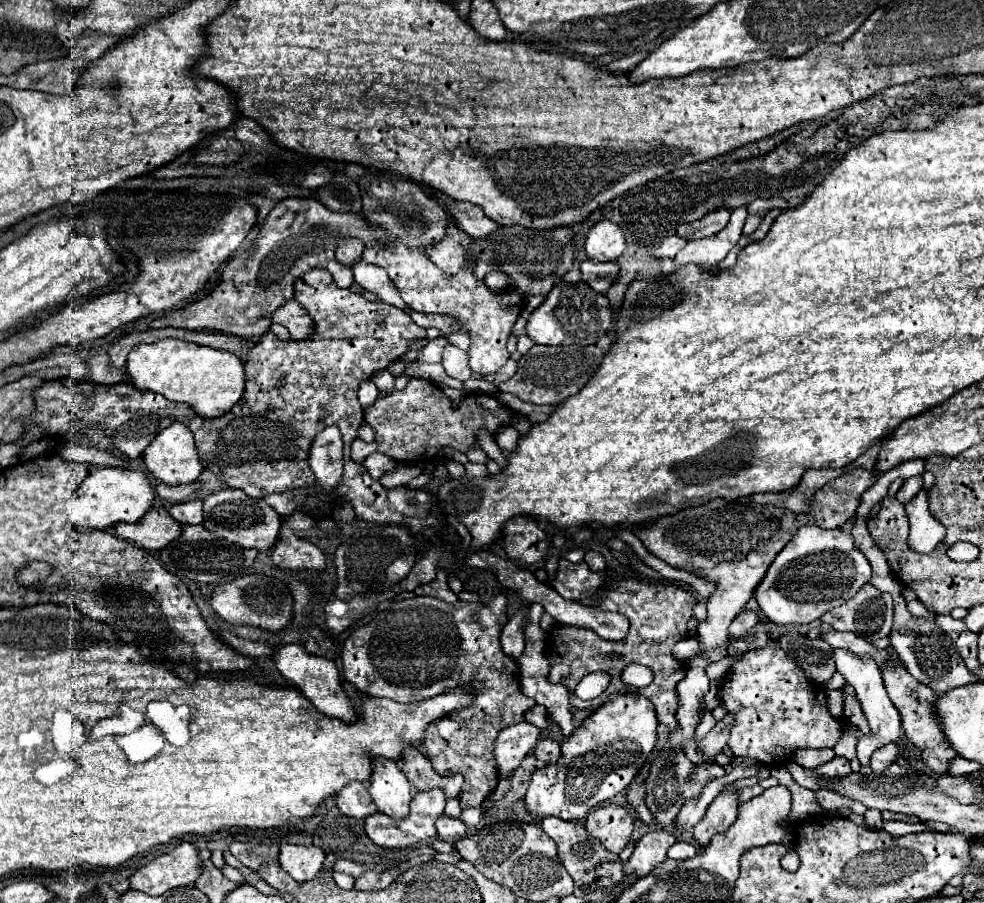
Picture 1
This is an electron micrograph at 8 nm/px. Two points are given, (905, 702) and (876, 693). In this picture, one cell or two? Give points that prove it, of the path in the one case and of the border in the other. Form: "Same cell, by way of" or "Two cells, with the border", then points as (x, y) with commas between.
Two cells, with the border (884, 671), (883, 680), (888, 697), (900, 712), (904, 731), (910, 738), (912, 747)

